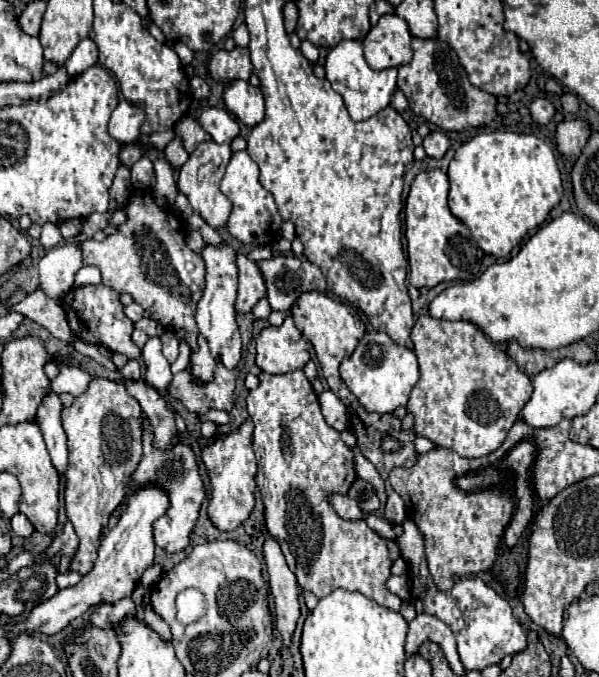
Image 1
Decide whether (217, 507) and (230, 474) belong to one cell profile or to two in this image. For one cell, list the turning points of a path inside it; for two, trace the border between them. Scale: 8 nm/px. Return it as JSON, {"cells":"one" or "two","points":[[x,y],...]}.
{"cells":"one","points":[[222,491]]}

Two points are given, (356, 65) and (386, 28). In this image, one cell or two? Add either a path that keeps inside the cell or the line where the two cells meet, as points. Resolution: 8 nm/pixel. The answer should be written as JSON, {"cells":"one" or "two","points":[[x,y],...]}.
{"cells":"two","points":[[362,41],[364,56],[370,68],[373,68],[377,71],[387,70],[388,68],[397,69]]}

